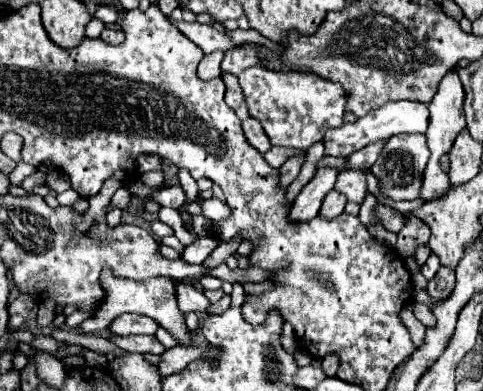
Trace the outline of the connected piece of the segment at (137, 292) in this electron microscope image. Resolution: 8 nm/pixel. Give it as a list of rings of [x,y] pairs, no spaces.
[[[101,270],[101,288],[105,290],[105,302],[103,306],[91,316],[91,322],[83,322],[81,328],[87,334],[99,332],[107,328],[107,322],[111,322],[111,318],[117,318],[125,312],[135,312],[135,314],[145,314],[149,318],[153,318],[161,328],[165,328],[179,346],[193,346],[193,336],[185,324],[185,314],[177,308],[175,302],[175,284],[171,278],[149,278],[145,282],[141,280],[131,280],[131,278],[117,278],[113,276],[111,270]]]

